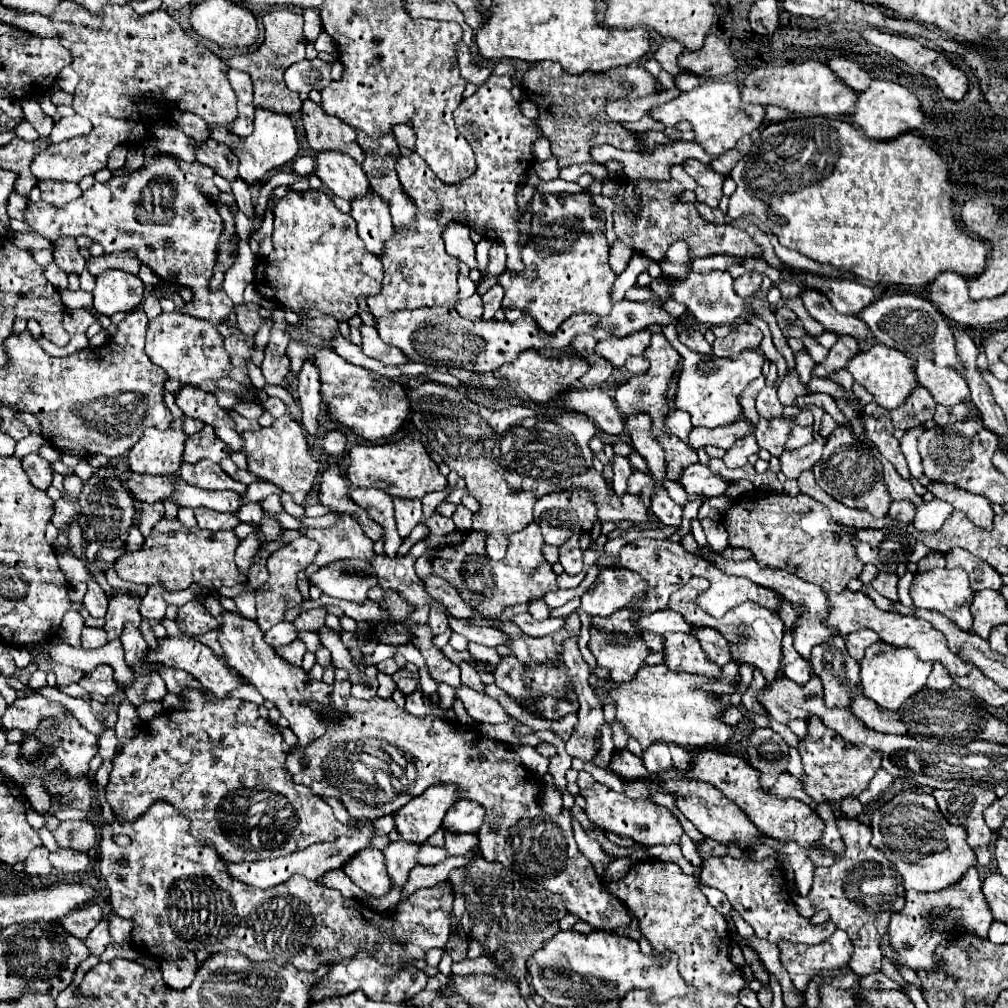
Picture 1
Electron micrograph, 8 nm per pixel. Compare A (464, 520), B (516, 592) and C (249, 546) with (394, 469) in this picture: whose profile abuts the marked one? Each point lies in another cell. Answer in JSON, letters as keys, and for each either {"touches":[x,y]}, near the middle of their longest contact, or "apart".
{"A":"apart","B":"apart","C":"apart"}

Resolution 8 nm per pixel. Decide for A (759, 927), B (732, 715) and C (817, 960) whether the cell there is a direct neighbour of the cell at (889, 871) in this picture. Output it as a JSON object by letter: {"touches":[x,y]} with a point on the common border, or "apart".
{"A":{"touches":[833,924]},"B":"apart","C":{"touches":[849,941]}}

